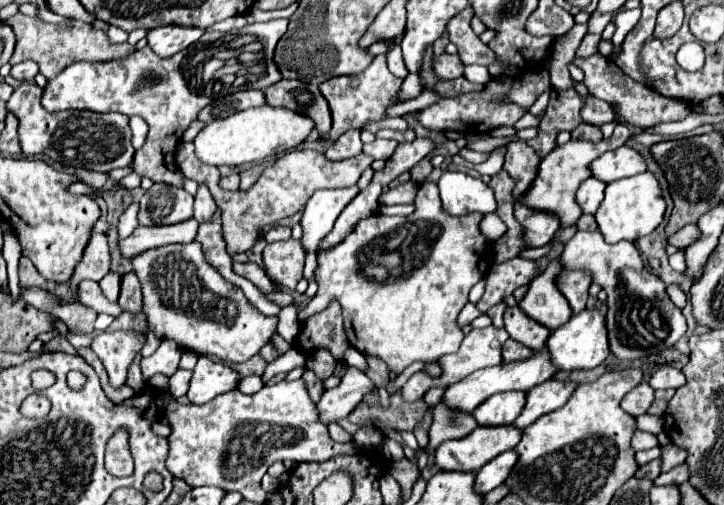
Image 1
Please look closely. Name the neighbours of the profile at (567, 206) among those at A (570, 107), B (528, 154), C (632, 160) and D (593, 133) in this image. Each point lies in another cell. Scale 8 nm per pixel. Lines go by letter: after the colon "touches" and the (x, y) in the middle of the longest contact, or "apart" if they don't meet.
A: touches (548, 154)
B: touches (532, 180)
C: touches (600, 156)
D: touches (586, 140)

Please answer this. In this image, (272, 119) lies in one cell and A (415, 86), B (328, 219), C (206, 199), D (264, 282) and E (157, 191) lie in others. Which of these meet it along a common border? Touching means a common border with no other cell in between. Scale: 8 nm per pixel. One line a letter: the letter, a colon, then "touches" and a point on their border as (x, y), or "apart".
A: apart
B: apart
C: apart
D: apart
E: apart

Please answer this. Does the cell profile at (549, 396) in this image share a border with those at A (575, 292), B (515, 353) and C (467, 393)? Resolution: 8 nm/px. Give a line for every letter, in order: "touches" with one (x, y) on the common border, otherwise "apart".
A: apart
B: apart
C: touches (538, 384)

